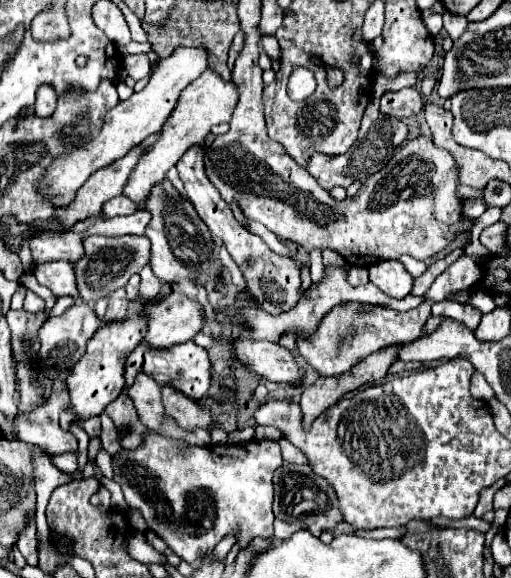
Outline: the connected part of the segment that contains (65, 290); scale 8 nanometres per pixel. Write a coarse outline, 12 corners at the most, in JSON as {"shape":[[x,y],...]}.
{"shape":[[47,262],[35,270],[57,298],[79,298],[71,262]]}

